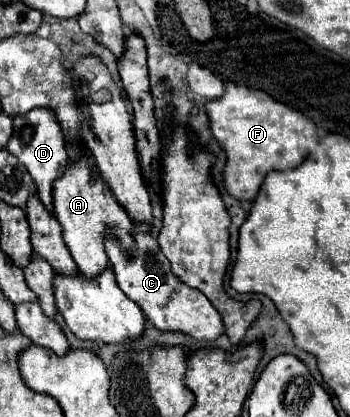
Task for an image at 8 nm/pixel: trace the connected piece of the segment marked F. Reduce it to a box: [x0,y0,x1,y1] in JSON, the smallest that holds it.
[206,81,318,201]

